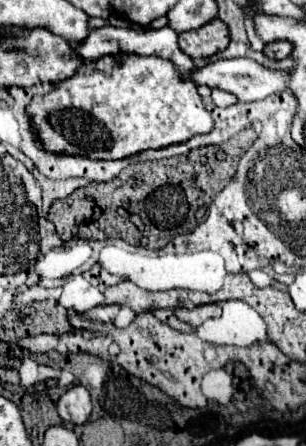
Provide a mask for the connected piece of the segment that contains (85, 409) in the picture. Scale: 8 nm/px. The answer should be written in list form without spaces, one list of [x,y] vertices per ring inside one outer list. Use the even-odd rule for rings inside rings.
[[[74,386],[66,390],[58,400],[58,414],[64,422],[84,424],[92,412],[90,394],[84,386]]]

